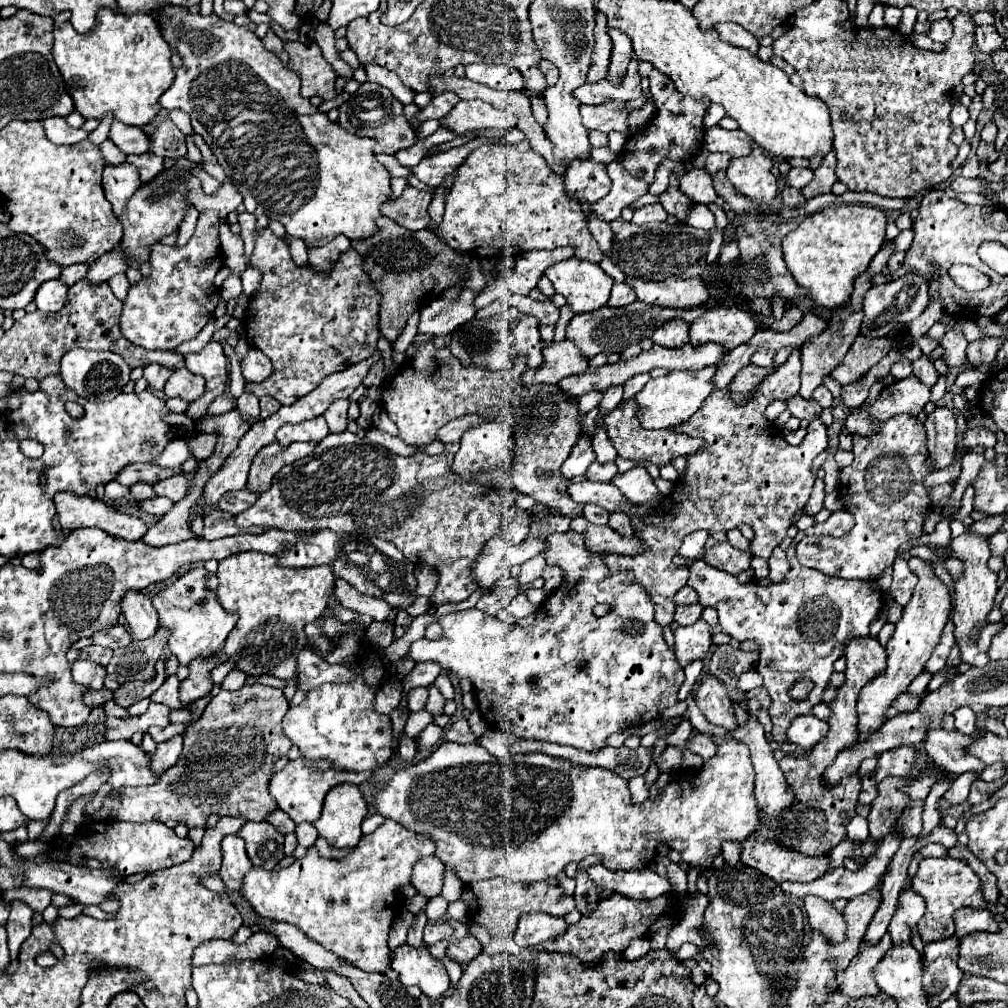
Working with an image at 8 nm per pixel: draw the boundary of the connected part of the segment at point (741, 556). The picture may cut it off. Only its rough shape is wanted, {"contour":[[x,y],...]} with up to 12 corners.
{"contour":[[728,541],[706,549],[704,559],[732,575],[750,567],[752,551]]}

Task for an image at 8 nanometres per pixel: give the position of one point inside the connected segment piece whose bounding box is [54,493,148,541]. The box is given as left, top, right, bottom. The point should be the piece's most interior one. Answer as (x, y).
(74, 512)

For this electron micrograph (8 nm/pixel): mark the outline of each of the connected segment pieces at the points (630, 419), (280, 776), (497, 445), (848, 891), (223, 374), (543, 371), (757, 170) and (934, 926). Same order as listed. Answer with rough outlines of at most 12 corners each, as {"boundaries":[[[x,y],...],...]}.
{"boundaries":[[[636,399],[620,401],[596,427],[622,459],[670,465],[704,439],[640,427]],[[302,759],[270,779],[270,795],[294,823],[314,823],[326,793],[372,773],[312,773]],[[504,421],[462,435],[452,471],[472,477],[514,451]],[[900,836],[882,839],[860,871],[838,867],[810,883],[780,883],[784,893],[828,901],[874,889],[898,850]],[[220,343],[186,355],[186,369],[206,379],[186,415],[200,419],[226,391],[228,369]],[[572,341],[544,349],[544,363],[528,369],[522,383],[556,385],[588,369]],[[752,143],[730,161],[738,193],[768,207],[778,193],[772,157]],[[922,859],[912,889],[926,901],[924,943],[954,935],[954,911],[986,907],[966,861]]]}

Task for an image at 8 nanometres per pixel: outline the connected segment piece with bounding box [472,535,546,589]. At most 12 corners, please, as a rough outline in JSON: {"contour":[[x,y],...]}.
{"contour":[[496,535],[476,557],[472,575],[490,589],[514,565],[546,551],[546,535],[514,545]]}

